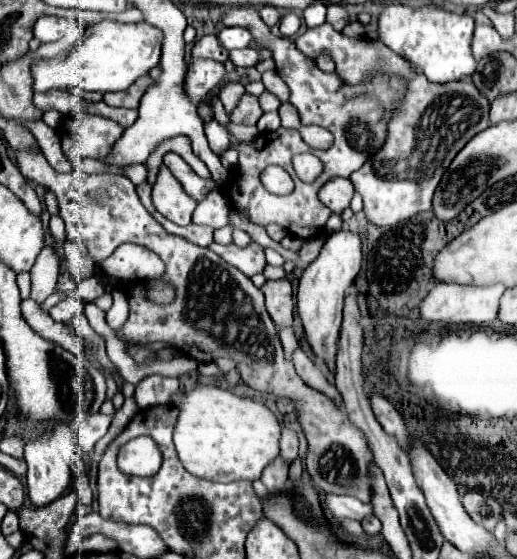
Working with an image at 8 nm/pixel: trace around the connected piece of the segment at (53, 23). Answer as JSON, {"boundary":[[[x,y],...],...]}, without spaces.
{"boundary":[[[40,17],[40,21],[36,21],[34,25],[34,37],[42,43],[50,43],[50,41],[58,41],[62,39],[62,19],[60,17]]]}

